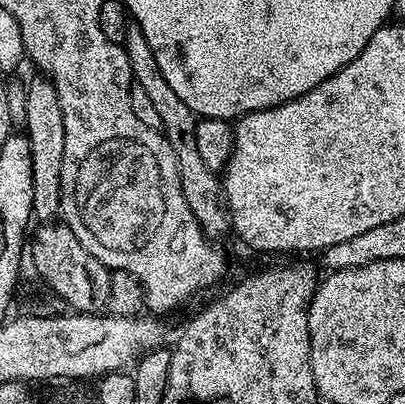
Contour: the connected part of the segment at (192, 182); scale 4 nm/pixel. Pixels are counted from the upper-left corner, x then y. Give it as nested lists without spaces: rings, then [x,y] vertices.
[[[129,24],[128,30],[124,34],[122,42],[132,80],[138,86],[146,91],[146,96],[150,98],[157,114],[162,119],[162,132],[164,137],[170,143],[170,151],[174,151],[174,159],[178,163],[178,179],[182,183],[182,195],[186,195],[186,203],[190,203],[190,211],[194,211],[194,219],[202,227],[202,231],[210,239],[220,239],[225,232],[230,229],[230,218],[228,216],[228,206],[224,203],[224,190],[222,181],[217,174],[202,163],[196,146],[194,131],[196,130],[197,116],[178,99],[178,94],[170,91],[170,83],[166,83],[166,75],[162,75],[162,67],[158,67],[158,59],[154,59],[154,51],[150,51],[150,43],[146,43],[146,35],[142,35],[140,26]]]

